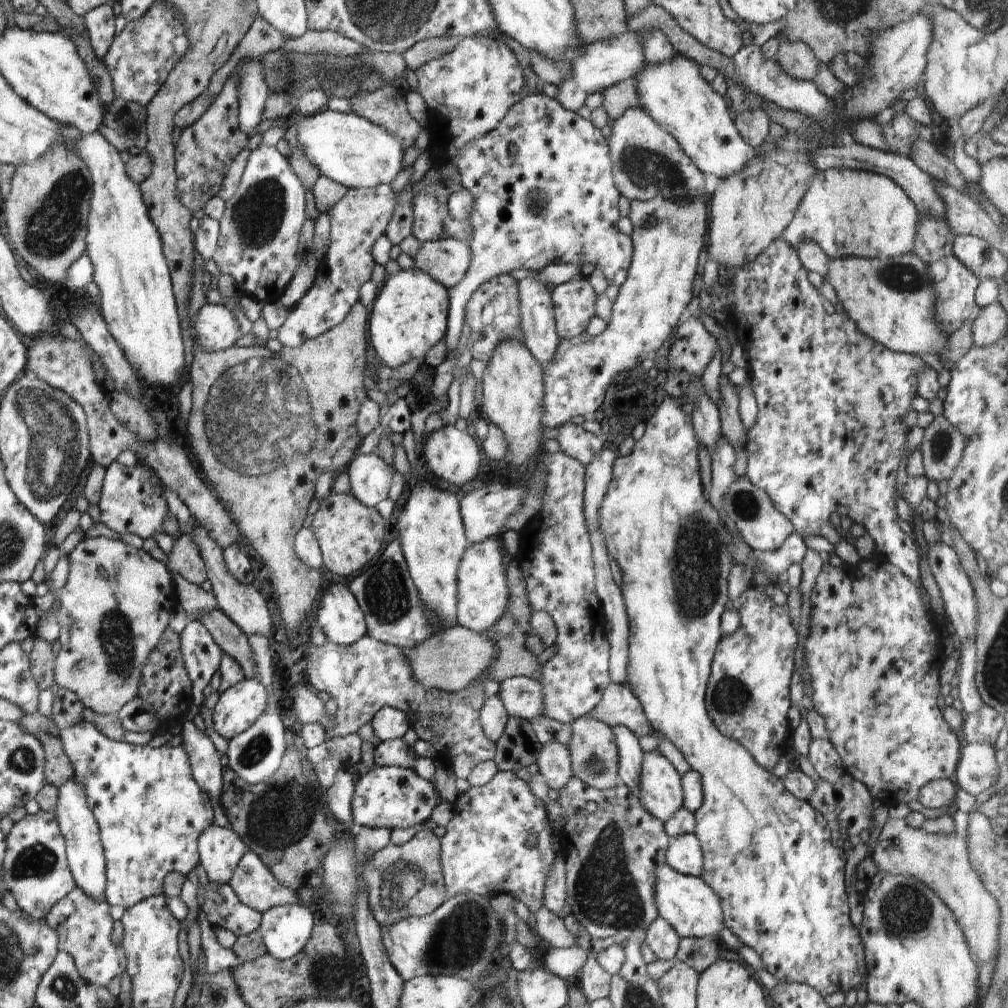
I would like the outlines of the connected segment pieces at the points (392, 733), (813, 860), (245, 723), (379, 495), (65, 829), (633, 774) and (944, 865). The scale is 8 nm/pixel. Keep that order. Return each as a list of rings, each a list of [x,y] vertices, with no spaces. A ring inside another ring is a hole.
[[[382,706],[370,724],[374,734],[382,741],[401,739],[410,728],[406,714],[392,706]]]
[[[666,398],[666,400],[663,400],[656,412],[646,421],[644,435],[635,441],[633,451],[625,457],[620,454],[617,455],[613,464],[613,477],[599,510],[599,525],[605,538],[609,557],[618,563],[623,578],[620,588],[629,618],[629,661],[625,683],[640,701],[652,730],[666,737],[682,753],[682,756],[690,765],[690,769],[695,770],[701,776],[703,801],[702,806],[696,812],[693,812],[695,818],[693,833],[699,840],[704,857],[700,877],[718,895],[723,926],[728,928],[744,946],[750,946],[762,958],[764,968],[779,981],[807,984],[817,990],[818,994],[823,997],[834,994],[834,992],[845,992],[847,994],[852,988],[858,990],[868,974],[866,973],[864,945],[859,935],[859,929],[852,924],[849,917],[847,890],[844,885],[845,852],[831,841],[832,831],[823,814],[810,807],[808,801],[794,797],[786,790],[782,781],[769,770],[762,768],[739,742],[723,735],[714,726],[705,707],[705,690],[711,673],[711,664],[716,647],[722,638],[719,628],[722,613],[725,611],[725,604],[728,601],[729,572],[735,562],[731,553],[731,544],[733,543],[731,532],[723,524],[717,510],[702,493],[697,450],[700,442],[695,437],[691,415],[685,414],[681,409],[685,402],[684,398],[678,400]]]
[[[254,677],[251,679],[244,678],[220,694],[212,714],[214,728],[222,738],[229,741],[237,734],[250,728],[262,713],[267,712],[267,704],[268,692],[266,687]]]
[[[372,452],[356,454],[348,463],[347,473],[351,486],[350,494],[364,506],[375,507],[388,498],[395,470]]]
[[[73,778],[66,780],[58,788],[58,800],[54,814],[57,815],[62,834],[65,837],[65,850],[68,852],[69,869],[77,886],[95,901],[105,900],[105,889],[108,886],[108,875],[105,867],[105,849],[101,843],[100,827],[90,810],[85,789]]]
[[[624,725],[611,726],[618,747],[618,780],[639,798],[639,774],[644,752],[635,734]]]
[[[888,818],[878,834],[878,844],[870,857],[874,860],[879,875],[888,873],[917,878],[940,897],[963,930],[978,968],[984,962],[996,961],[996,958],[993,960],[990,958],[997,955],[999,948],[1000,909],[970,864],[964,837],[958,835],[956,831],[926,833],[921,828],[911,827],[906,819]]]

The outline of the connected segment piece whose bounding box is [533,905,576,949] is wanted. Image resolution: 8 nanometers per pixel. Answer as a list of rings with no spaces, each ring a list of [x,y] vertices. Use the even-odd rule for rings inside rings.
[[[544,905],[535,912],[535,917],[534,932],[538,938],[547,940],[550,946],[567,949],[576,944],[574,935],[565,927],[564,919],[550,912]]]

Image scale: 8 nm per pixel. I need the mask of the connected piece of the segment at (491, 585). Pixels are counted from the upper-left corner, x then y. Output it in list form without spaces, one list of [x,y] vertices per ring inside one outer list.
[[[487,538],[477,544],[472,543],[462,555],[462,560],[457,570],[457,614],[455,623],[464,628],[484,633],[505,613],[509,588],[507,583],[507,569],[502,565],[503,552],[500,551],[501,542],[499,538]]]

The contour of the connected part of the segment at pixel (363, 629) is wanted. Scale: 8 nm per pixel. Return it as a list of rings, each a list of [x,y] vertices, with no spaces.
[[[330,584],[319,600],[316,621],[328,641],[348,646],[368,634],[365,616],[347,586]]]

